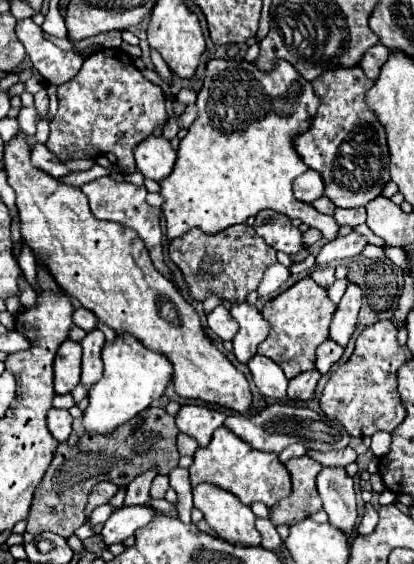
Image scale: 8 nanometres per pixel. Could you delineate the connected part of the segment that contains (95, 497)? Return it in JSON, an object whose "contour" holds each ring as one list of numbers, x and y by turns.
{"contour":[[100,482,92,488,90,496,88,496,88,506,86,506,86,516,92,514,92,510,100,504,106,504,110,502,110,498,118,492,118,486,116,484,110,484,110,482]]}

